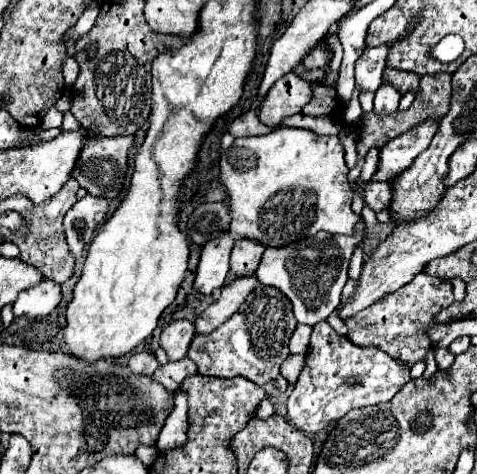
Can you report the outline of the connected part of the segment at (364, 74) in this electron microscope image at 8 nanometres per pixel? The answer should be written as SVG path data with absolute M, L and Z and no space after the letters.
M386 47L364 49L356 61L356 87L360 93L376 91L382 85L382 69L386 67Z

